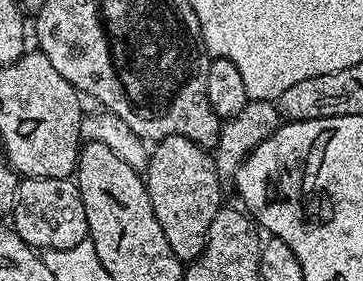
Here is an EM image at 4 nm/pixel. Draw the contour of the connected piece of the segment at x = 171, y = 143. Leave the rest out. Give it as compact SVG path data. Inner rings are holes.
M181 135L167 137L154 142L147 159L145 180L153 215L157 215L157 223L161 223L173 255L184 263L195 261L205 251L209 223L213 223L213 215L221 208L221 202L215 197L221 188L221 178L215 170L214 156Z

